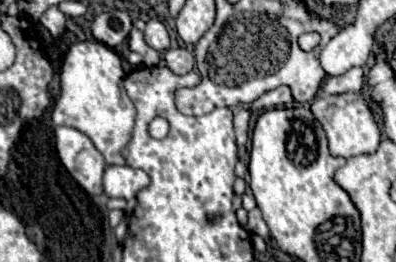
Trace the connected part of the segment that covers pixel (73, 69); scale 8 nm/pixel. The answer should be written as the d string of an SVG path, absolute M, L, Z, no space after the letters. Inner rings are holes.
M97 40L73 42L63 56L59 72L61 90L53 106L53 124L71 126L87 134L107 164L125 164L121 150L129 142L133 130L134 105L124 94L119 96L119 82L123 76L121 58L113 48L103 46Z

